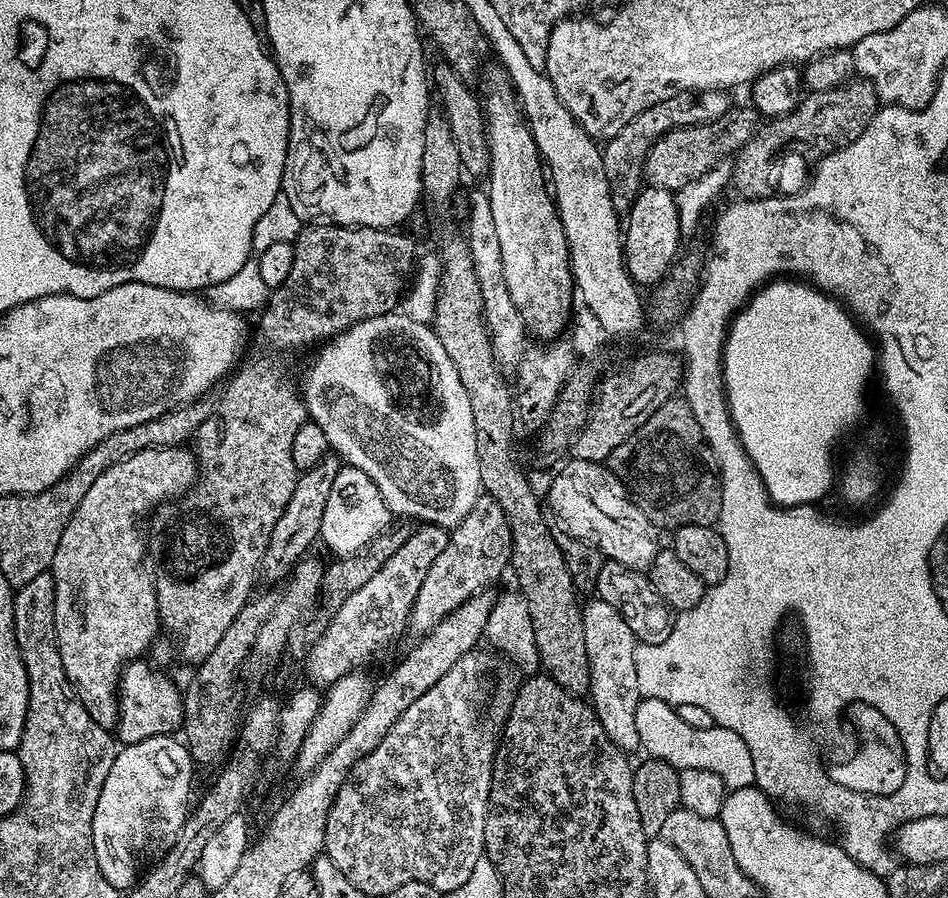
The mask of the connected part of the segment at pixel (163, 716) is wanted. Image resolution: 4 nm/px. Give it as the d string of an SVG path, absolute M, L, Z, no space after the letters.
M133 662L120 677L120 720L114 732L121 745L142 742L155 736L170 736L181 731L184 723L184 693L159 667Z

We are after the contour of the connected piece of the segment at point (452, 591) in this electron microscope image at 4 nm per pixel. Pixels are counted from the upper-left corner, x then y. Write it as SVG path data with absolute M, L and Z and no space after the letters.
M481 495L474 510L470 510L460 525L448 532L446 550L442 550L442 554L434 558L434 566L426 570L426 579L410 610L407 631L421 638L434 630L442 618L458 610L474 594L491 589L491 584L503 574L504 568L506 572L511 559L512 539L506 514L502 514L502 506L498 506L494 497Z

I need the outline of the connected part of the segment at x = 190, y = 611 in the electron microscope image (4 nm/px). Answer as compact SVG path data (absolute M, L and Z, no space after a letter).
M246 364L227 381L227 384L229 383L228 389L221 394L220 405L217 403L206 418L206 422L202 422L202 426L198 426L194 437L194 451L199 468L196 483L175 502L165 502L155 509L154 515L151 517L151 520L153 519L152 529L149 532L147 529L146 532L146 552L150 557L150 575L156 591L161 629L165 633L168 631L169 637L167 636L167 639L174 645L178 656L184 660L192 660L191 662L205 660L212 653L214 646L218 646L218 642L222 642L230 622L234 622L234 618L238 618L238 610L242 610L242 606L247 604L253 595L252 586L256 580L258 581L262 554L266 554L266 542L270 542L270 534L274 534L274 522L278 522L278 518L282 518L282 510L286 510L286 502L290 502L290 494L294 494L298 475L294 466L294 457L290 451L294 447L294 434L298 434L298 429L309 423L308 408L304 404L303 395L298 391L297 385L296 388L292 385L291 378L284 376L282 365Z

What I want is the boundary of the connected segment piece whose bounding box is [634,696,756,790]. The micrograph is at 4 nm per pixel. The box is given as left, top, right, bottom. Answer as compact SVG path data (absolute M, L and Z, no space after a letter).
M643 697L634 714L634 730L638 730L640 748L649 757L668 763L679 771L710 770L718 774L726 789L750 788L756 783L754 778L754 758L750 758L750 746L734 734L734 730L712 727L698 729L684 722L675 707L658 698Z

